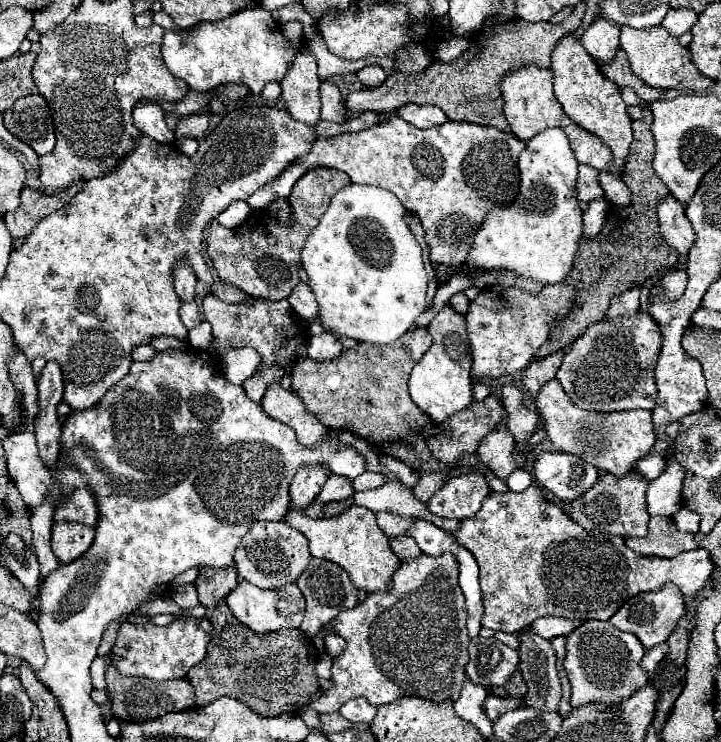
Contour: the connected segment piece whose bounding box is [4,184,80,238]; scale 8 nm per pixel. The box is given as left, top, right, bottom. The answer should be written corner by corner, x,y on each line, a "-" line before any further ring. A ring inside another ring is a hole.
74,184
66,188
62,194
48,196
48,194
40,194
38,190
24,188
20,194
20,206
14,212
4,214
4,220
12,238
26,238
42,218
66,206
78,190
80,190
80,184

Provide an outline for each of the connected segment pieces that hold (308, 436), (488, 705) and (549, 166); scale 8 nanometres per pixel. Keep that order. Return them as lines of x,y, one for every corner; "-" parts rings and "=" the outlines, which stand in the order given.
272,384
266,390
260,406
264,408
264,412
270,418
280,420
280,422
288,424
290,428
294,428
298,442
304,446
316,444
322,438
322,434
328,432
328,428
324,424
320,424
316,416
312,416
304,410
300,398
294,392
284,390
280,384
=
488,696
484,702
484,708
490,716
490,720
498,720
502,714
516,710
520,706
524,706
526,700
524,698
498,698
498,696
=
548,128
536,134
532,140
526,142
526,150
518,158
520,168
520,192
512,206
508,208
492,208
484,214
480,230
474,238
472,250
464,260
464,266
480,272
512,272
522,278
532,278
542,284
556,284
562,282
578,254
580,240
582,240
582,208
576,198
576,178
578,178
578,162
570,148
570,142
560,128

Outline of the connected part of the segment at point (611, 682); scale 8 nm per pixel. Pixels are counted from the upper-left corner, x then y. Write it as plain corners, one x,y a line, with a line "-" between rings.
586,620
566,636
566,650
564,670
572,686
570,704
576,708
592,702
602,702
606,706
620,704
648,684
648,674
640,668
640,660
646,652
644,646
634,634
618,630
612,622

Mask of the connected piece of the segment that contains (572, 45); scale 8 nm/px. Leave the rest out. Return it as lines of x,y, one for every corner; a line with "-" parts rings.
572,34
562,38
560,44
556,46
556,50
552,52
550,70
554,74
554,94
556,94
558,102
562,104
564,112
578,126
582,126
590,134
598,136
612,150
612,160
610,160
608,172
614,176
622,176
626,158
630,154
630,144
632,144
632,128
630,128
632,120
626,112
626,104
620,96
618,86
612,80
604,78
604,74
598,70
598,66
592,62
592,58
588,58
586,50
580,46
578,40
572,38

